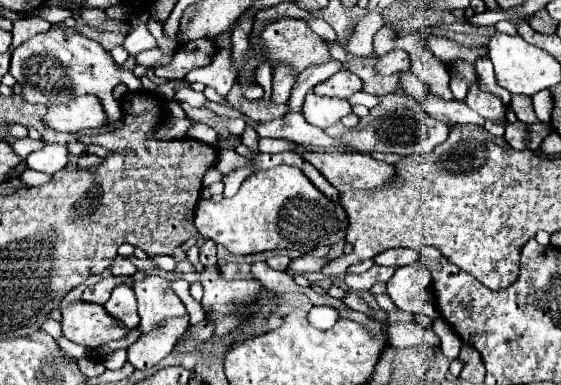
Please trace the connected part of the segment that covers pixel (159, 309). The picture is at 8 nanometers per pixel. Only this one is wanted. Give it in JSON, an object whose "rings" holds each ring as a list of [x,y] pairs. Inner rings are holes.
{"rings":[[[147,275],[139,281],[133,281],[133,291],[139,303],[139,327],[143,333],[149,333],[165,317],[179,317],[187,313],[185,305],[171,289],[171,281],[165,277]]]}

